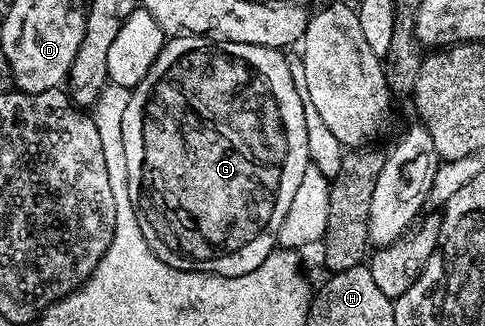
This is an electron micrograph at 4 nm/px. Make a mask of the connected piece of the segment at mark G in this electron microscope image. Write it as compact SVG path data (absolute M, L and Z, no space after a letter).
M209 34L205 36L172 36L167 39L165 46L160 50L152 70L144 74L144 78L131 91L128 98L128 108L124 112L124 158L128 158L128 198L132 198L132 206L136 210L136 218L140 222L140 230L144 230L144 238L148 246L156 254L156 258L163 260L168 266L176 266L180 270L189 272L215 272L218 276L239 276L248 274L268 258L268 254L275 251L278 242L280 222L284 222L284 214L288 214L288 206L296 195L296 189L304 178L304 170L311 163L308 148L308 131L305 129L304 99L297 93L296 84L293 81L292 72L289 70L287 57L279 49L268 46L252 46L240 42L227 42L221 38L215 38Z

